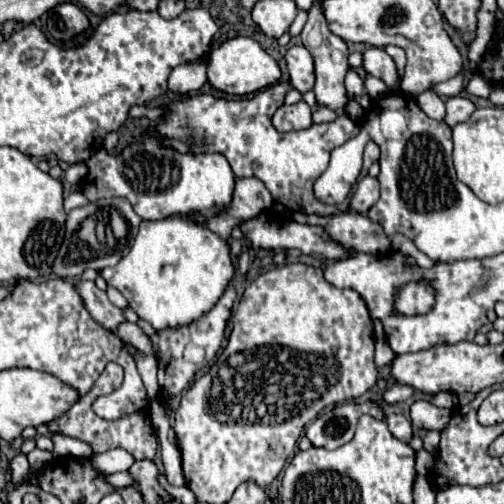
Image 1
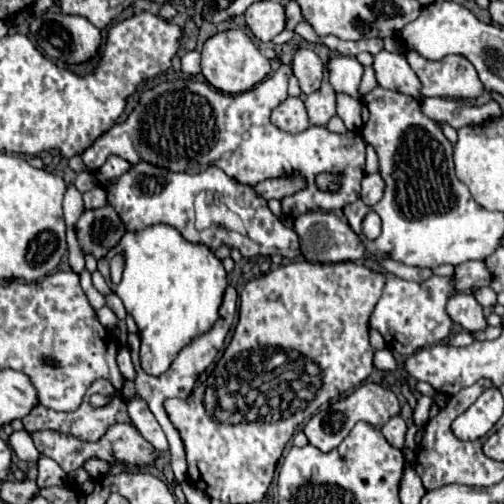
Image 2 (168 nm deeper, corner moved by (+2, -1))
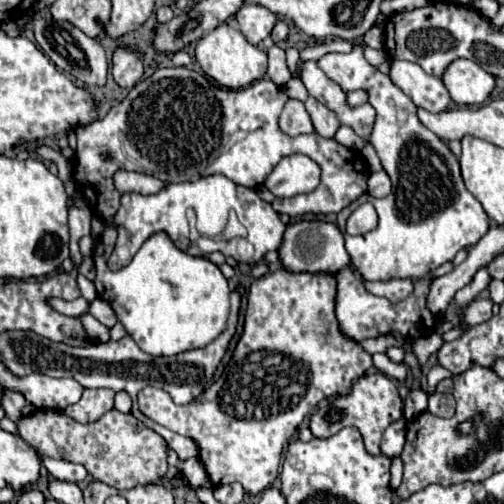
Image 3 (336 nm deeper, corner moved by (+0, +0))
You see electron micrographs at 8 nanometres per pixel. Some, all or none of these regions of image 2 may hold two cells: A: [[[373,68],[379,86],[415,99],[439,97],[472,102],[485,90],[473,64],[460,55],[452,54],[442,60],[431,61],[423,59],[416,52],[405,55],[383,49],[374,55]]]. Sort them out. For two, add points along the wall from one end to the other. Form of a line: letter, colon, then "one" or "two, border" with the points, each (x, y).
A: two, border (406, 55), (407, 63), (421, 83), (419, 98)

